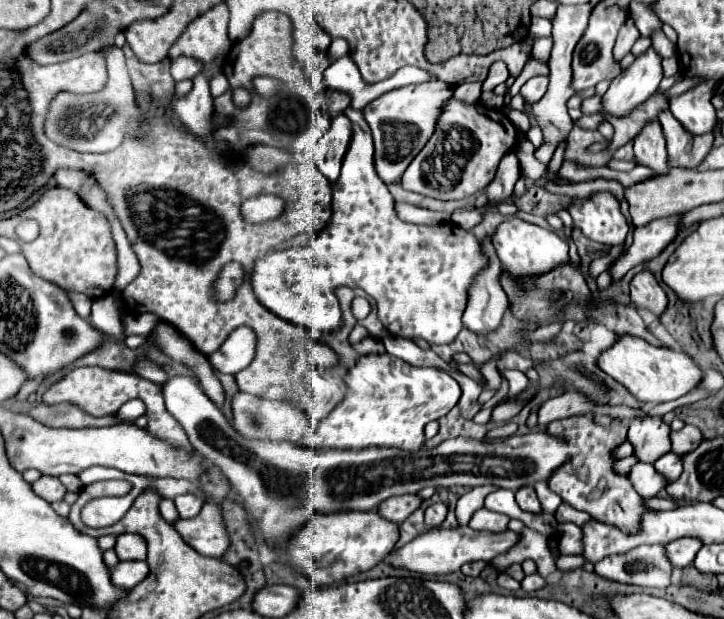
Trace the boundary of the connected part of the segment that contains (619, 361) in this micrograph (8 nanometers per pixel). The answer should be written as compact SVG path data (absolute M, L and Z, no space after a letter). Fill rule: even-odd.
M620 336L620 340L610 350L604 350L600 354L598 366L608 376L624 384L638 400L654 402L654 404L670 402L696 390L704 378L704 372L692 360L692 356L684 352L676 352L672 348L652 346L650 342L636 336Z

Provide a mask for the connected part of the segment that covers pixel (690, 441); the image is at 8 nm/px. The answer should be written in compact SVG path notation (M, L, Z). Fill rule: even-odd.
M686 424L678 432L672 432L670 438L672 438L672 450L678 450L680 454L686 454L686 452L694 450L704 440L702 432L696 426L690 426L690 424Z

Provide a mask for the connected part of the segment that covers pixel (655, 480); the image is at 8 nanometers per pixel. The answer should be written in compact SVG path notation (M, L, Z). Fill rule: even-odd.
M636 464L628 476L638 494L644 498L654 498L662 488L668 486L668 480L654 468L654 464Z

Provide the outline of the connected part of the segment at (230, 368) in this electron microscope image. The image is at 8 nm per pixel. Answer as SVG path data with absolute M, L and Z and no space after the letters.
M242 326L236 328L226 342L208 356L210 364L214 370L222 372L222 374L236 374L240 370L244 370L256 354L256 336L250 328Z

